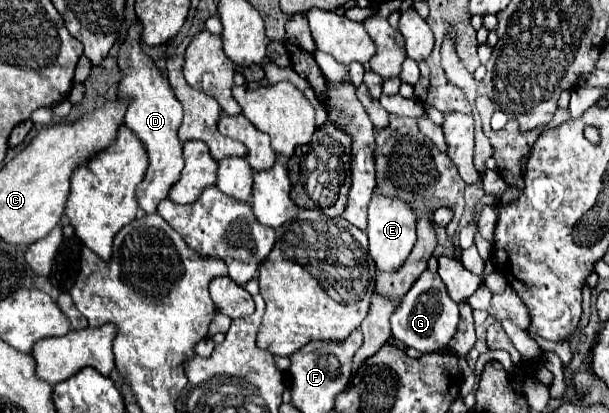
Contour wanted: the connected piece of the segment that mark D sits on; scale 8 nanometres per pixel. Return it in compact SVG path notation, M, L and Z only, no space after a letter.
M135 23L129 29L127 41L121 47L123 57L119 57L119 67L123 71L123 79L119 83L119 97L129 99L129 107L125 113L125 127L129 127L145 145L149 155L149 169L145 179L137 185L137 203L145 213L155 213L161 199L169 195L169 189L181 179L183 169L183 145L177 137L177 129L181 125L183 109L181 103L175 99L169 81L161 77L161 71L155 63L141 51L141 25Z

